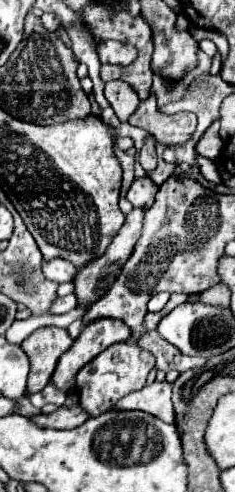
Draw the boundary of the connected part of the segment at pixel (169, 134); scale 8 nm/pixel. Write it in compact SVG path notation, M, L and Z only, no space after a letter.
M150 96L146 102L140 102L138 110L130 116L128 120L132 126L144 128L160 144L184 144L194 128L196 128L196 118L190 112L178 112L174 116L164 116L156 108L156 98Z

